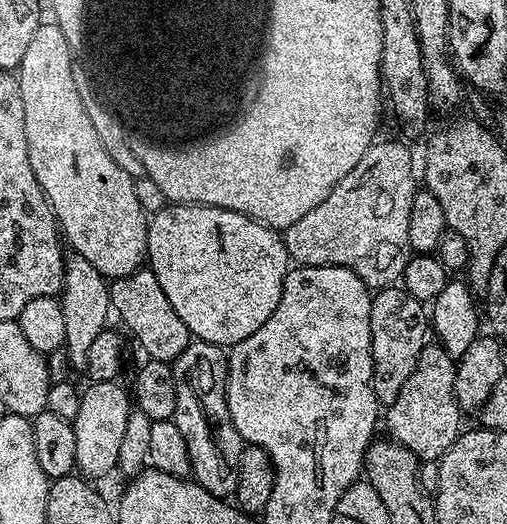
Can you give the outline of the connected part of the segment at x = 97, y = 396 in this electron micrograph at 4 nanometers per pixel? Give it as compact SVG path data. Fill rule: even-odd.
M116 380L106 382L92 382L80 393L78 402L78 418L72 421L74 430L74 454L76 468L85 477L104 476L107 472L115 473L119 462L121 441L125 435L125 427L132 412L134 400L126 389Z

